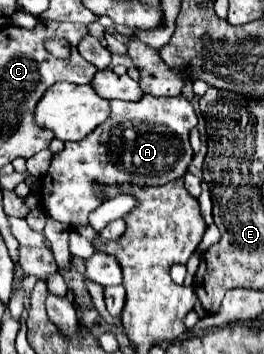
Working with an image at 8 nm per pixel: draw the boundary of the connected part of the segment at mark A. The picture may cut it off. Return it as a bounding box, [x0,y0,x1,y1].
[42,94,196,228]

